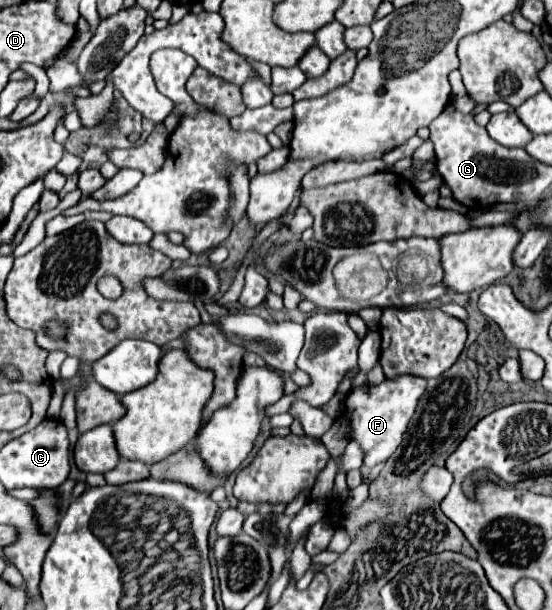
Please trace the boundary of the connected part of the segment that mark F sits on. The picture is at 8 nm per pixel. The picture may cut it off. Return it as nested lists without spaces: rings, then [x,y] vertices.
[[[399,376],[397,380],[385,380],[379,386],[365,386],[357,388],[347,396],[347,404],[343,410],[343,416],[351,422],[351,436],[361,442],[363,452],[369,458],[369,468],[373,468],[379,462],[385,462],[393,450],[397,448],[409,418],[413,416],[417,408],[417,400],[425,392],[425,378],[417,376]]]

